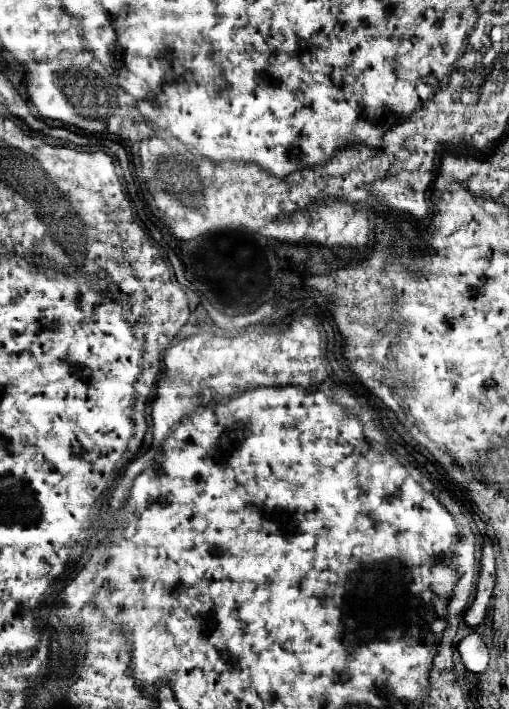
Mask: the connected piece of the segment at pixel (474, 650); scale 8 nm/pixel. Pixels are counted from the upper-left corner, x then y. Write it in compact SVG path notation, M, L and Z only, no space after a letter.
M469 634L459 642L459 654L469 672L485 672L489 664L489 648L479 634Z

